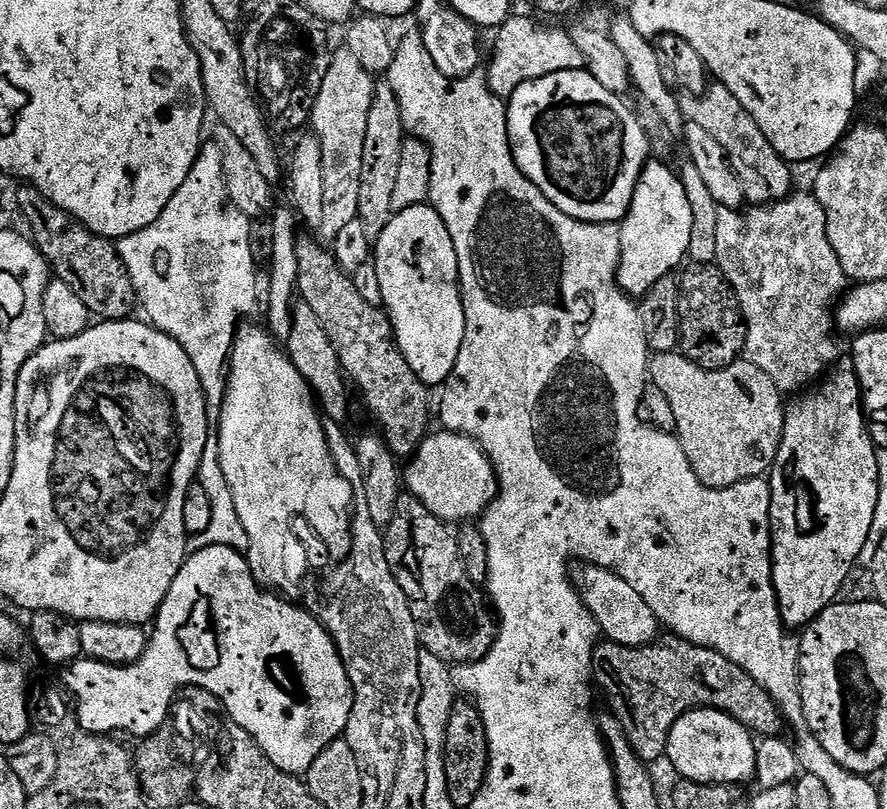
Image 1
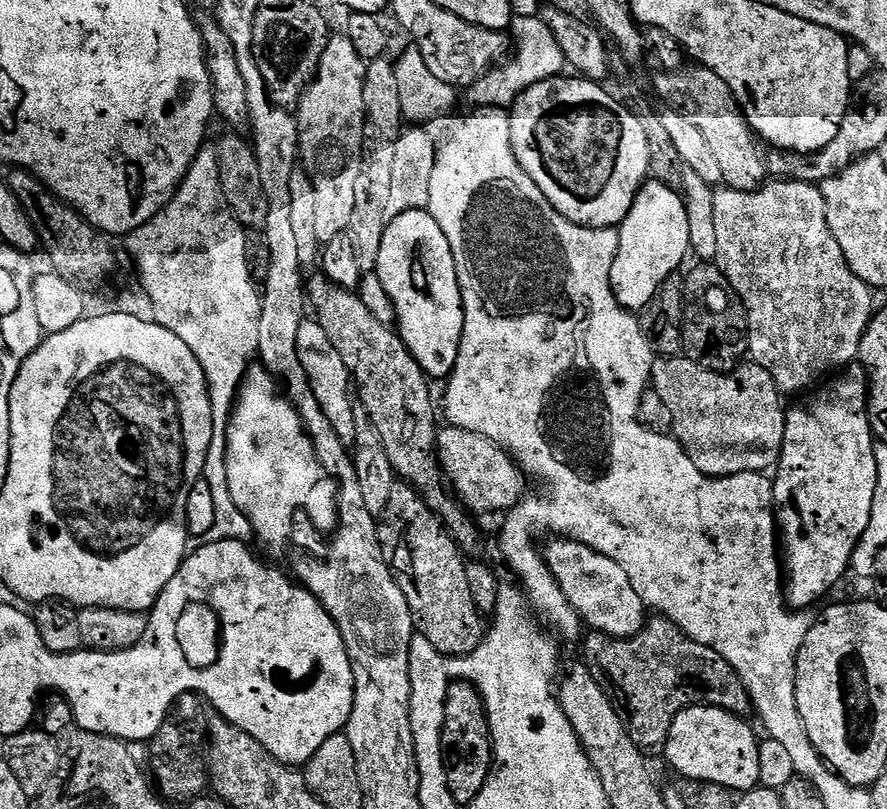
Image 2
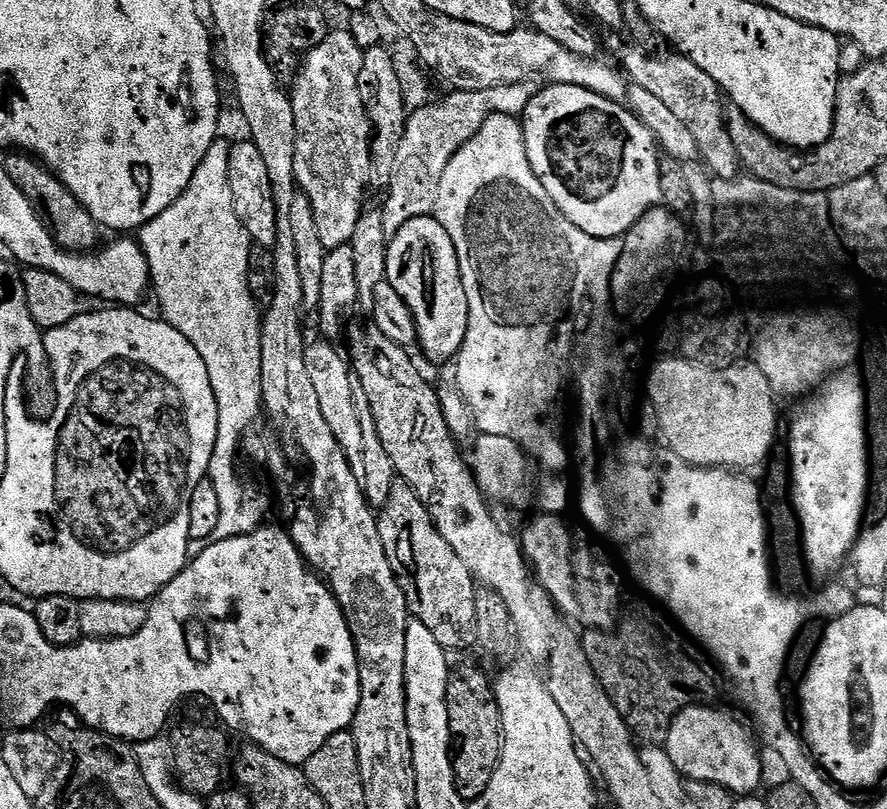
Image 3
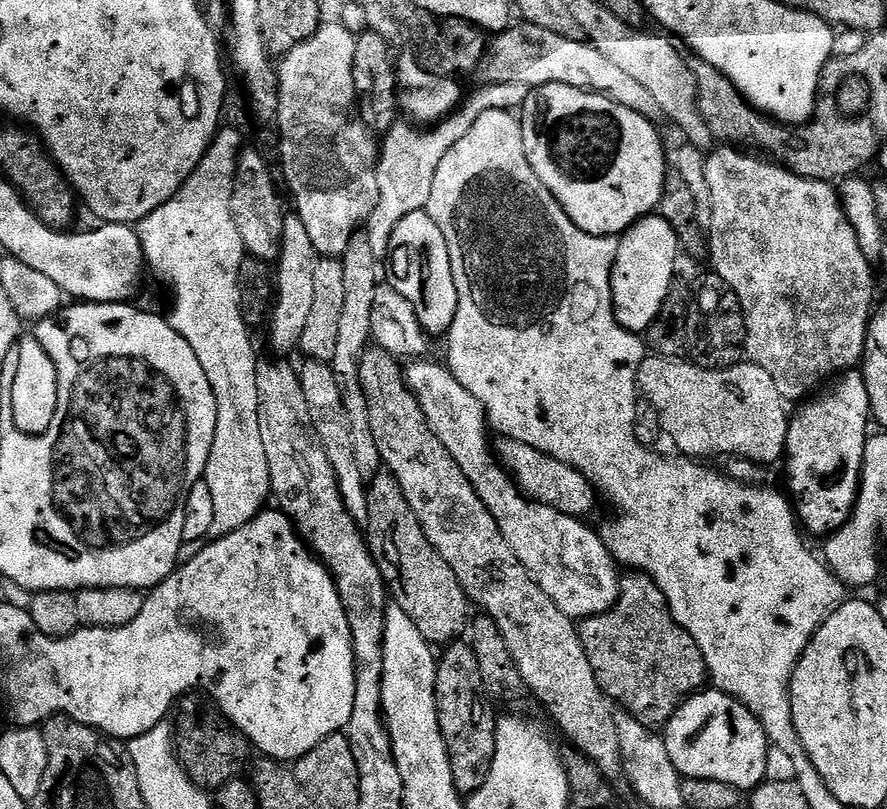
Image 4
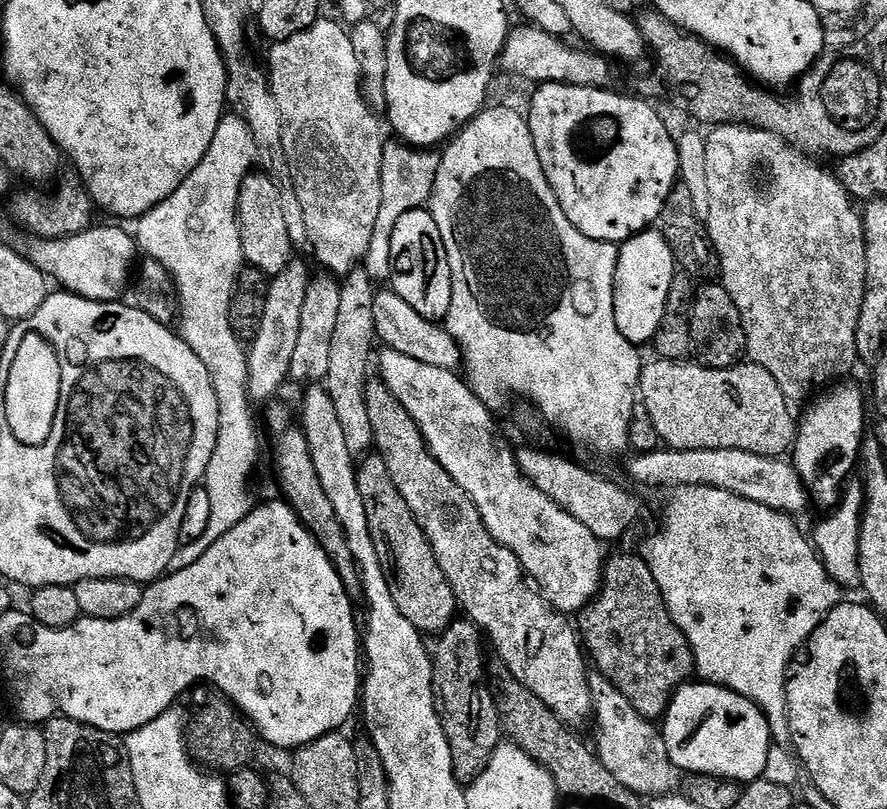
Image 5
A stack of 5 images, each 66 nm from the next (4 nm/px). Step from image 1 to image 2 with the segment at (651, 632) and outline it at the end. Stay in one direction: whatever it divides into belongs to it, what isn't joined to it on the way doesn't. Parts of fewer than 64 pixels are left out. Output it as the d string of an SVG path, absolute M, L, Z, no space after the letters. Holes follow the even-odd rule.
M552 538L548 542L548 549L545 547L542 555L550 574L556 579L562 594L566 594L566 602L574 606L581 621L587 627L589 624L593 633L628 640L643 630L646 623L644 603L638 598L638 590L630 586L630 578L620 570L618 562L576 540Z

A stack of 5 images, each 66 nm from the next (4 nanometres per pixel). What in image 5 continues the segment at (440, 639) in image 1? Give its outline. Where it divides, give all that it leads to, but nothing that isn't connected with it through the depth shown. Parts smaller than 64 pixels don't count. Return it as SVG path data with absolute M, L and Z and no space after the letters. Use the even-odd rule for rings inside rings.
M369 454L359 461L356 477L358 490L362 490L362 502L366 502L366 519L370 521L378 562L388 578L390 594L398 610L402 610L404 617L422 634L445 632L458 616L456 595L438 566L438 558L422 526L418 526L410 506L406 506L406 498L398 494L398 486L394 486L386 462L379 454Z

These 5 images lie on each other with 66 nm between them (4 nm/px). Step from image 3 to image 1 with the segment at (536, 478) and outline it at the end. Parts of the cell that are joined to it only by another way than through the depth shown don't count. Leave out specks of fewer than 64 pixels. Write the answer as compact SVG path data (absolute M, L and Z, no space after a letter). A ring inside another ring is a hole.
M439 431L425 436L416 448L416 453L407 461L408 468L406 464L402 472L403 487L414 498L418 498L418 502L422 502L430 514L442 521L475 521L483 517L487 508L496 500L496 471L479 442L461 432Z

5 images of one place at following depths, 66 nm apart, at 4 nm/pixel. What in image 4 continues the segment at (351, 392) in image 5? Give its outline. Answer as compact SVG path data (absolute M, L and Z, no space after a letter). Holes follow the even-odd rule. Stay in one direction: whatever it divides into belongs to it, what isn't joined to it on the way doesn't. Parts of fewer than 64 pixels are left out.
M358 234L352 239L342 259L342 286L346 290L346 306L342 306L342 314L338 317L338 346L334 346L334 358L330 363L338 378L338 390L342 390L342 406L350 422L350 443L354 445L358 471L362 473L364 481L370 482L381 471L382 461L378 454L378 442L374 442L374 434L370 430L370 410L366 406L366 394L360 381L360 359L372 340L370 318L374 307L374 293L382 282L382 260L374 254L373 247L364 234Z

